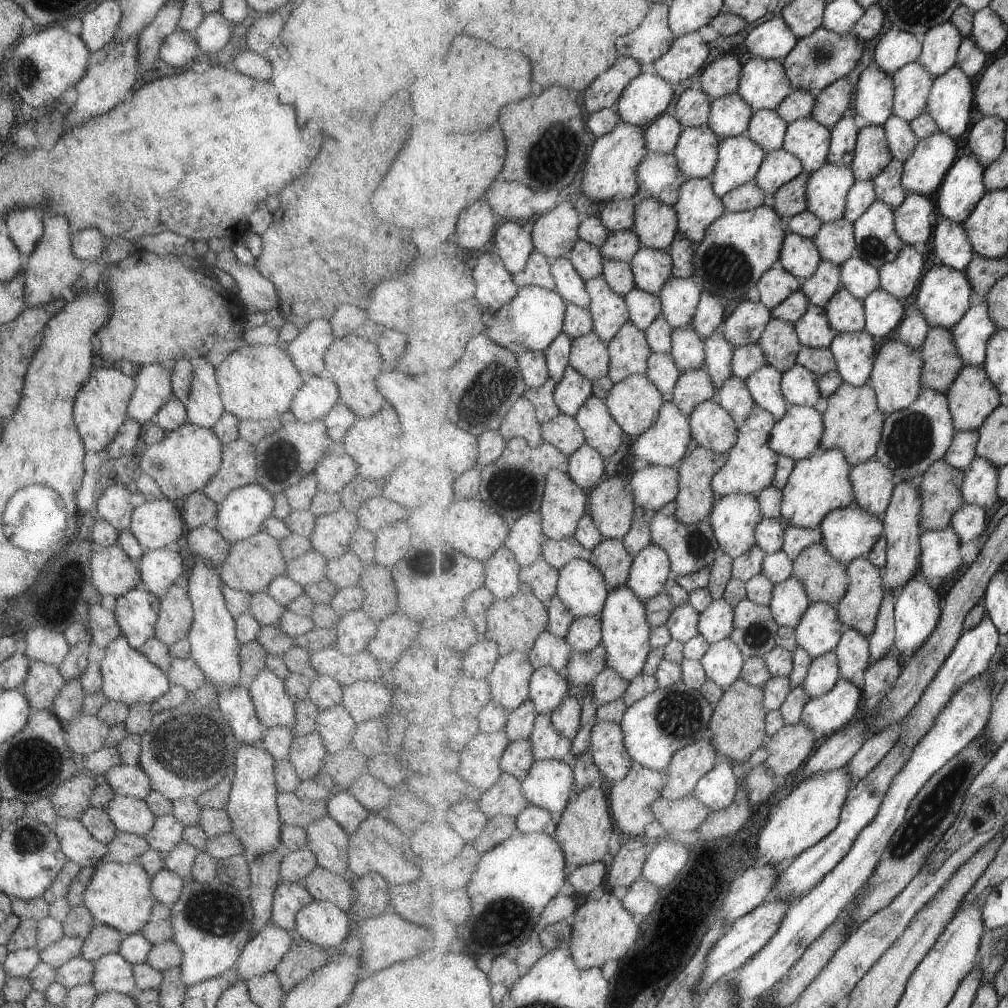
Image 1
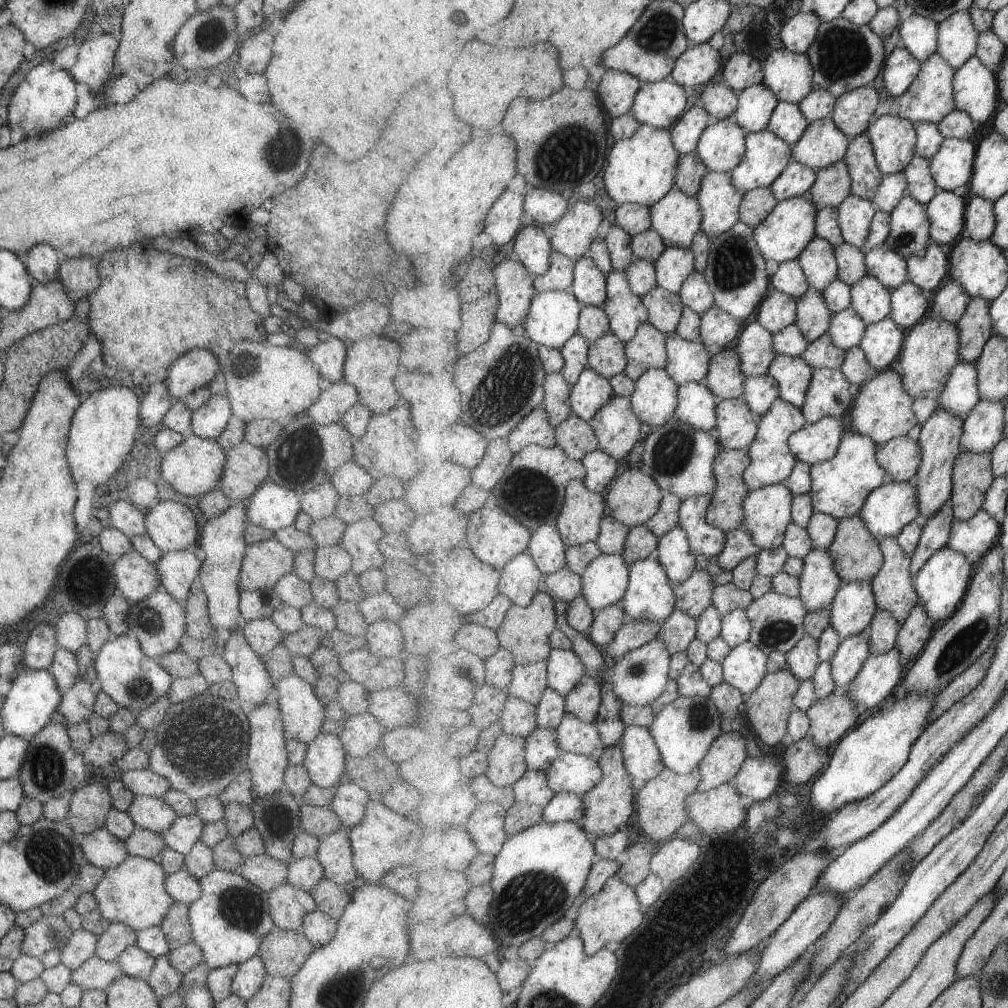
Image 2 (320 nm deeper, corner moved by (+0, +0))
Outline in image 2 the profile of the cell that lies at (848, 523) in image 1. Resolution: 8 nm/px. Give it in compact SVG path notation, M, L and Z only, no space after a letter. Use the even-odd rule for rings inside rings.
M888 481L867 497L861 516L879 539L897 536L920 513L918 486L913 481Z

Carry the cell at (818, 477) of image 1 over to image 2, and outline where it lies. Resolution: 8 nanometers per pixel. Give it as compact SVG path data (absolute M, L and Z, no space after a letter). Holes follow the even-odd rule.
M855 431L842 440L835 458L812 465L810 495L816 512L830 514L839 520L861 514L867 497L889 478L886 468L878 461L878 449L879 444L874 438Z

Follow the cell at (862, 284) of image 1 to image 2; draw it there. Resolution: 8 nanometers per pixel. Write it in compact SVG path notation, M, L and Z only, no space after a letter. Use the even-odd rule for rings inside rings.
M887 243L877 245L866 254L868 274L880 278L884 285L894 291L910 280L906 260Z

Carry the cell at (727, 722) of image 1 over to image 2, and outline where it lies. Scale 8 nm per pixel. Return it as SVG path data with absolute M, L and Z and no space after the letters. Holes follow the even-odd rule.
M787 667L779 672L767 673L759 688L754 693L746 696L745 706L743 708L744 716L757 734L757 739L764 744L777 746L789 734L789 720L791 713L797 709L794 700L802 682L798 676Z

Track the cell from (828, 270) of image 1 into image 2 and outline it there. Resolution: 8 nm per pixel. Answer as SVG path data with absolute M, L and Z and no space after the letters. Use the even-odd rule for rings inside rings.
M845 242L837 245L835 252L840 268L838 278L843 282L853 286L868 275L866 254L860 248Z

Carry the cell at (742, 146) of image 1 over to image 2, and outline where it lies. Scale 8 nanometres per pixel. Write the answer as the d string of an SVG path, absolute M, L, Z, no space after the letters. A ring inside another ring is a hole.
M767 129L766 131L751 133L746 138L746 156L743 157L743 162L731 172L734 185L744 194L758 188L770 188L783 174L787 166L793 162L793 156L794 148L792 144L775 132Z

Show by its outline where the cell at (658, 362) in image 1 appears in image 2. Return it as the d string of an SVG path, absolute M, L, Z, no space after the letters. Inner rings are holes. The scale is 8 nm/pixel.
M675 332L668 335L666 347L669 362L665 369L679 386L693 381L705 382L715 351L702 338L691 340Z

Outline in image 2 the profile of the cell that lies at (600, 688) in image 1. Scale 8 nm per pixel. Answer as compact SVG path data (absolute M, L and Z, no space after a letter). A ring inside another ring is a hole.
M655 639L624 654L610 672L614 691L624 704L644 707L653 704L667 690L672 676L672 656L663 639Z

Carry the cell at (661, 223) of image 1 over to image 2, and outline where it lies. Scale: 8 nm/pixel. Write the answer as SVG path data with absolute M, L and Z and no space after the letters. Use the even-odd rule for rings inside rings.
M675 188L652 206L652 228L659 231L668 247L689 248L702 231L702 204L697 197Z

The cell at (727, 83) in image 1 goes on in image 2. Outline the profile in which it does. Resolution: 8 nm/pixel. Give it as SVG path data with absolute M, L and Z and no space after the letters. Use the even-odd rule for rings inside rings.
M747 52L735 53L724 67L723 78L736 91L742 92L746 88L761 84L766 80L764 63Z

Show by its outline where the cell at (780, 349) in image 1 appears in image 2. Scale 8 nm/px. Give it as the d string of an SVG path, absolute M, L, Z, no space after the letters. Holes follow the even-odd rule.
M810 287L805 296L799 299L797 324L810 342L828 333L832 318L832 310L822 290Z

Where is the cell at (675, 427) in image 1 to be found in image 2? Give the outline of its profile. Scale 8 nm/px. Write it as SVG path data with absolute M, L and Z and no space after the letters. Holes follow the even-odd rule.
M688 382L679 387L676 416L696 429L711 431L715 435L718 425L718 404L722 401L705 382Z

